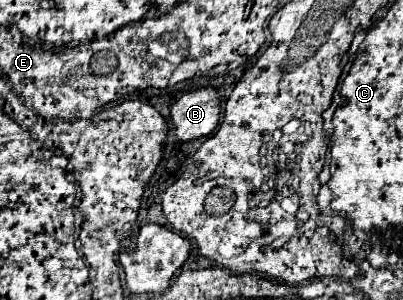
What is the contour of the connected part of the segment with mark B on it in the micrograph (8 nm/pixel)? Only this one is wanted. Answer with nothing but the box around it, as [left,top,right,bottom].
[171,87,219,141]

